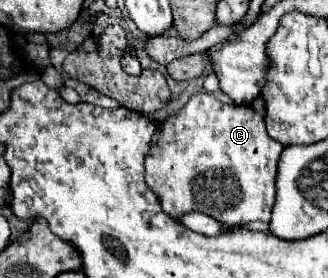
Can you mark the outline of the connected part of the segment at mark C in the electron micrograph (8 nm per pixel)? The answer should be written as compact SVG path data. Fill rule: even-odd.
M195 93L179 111L171 113L153 135L153 147L145 159L145 183L157 195L163 211L181 219L185 213L203 211L219 219L227 227L237 227L249 221L269 221L275 203L275 175L279 155L285 145L267 137L263 115L251 107L233 107L215 99L211 93ZM223 193L229 199L213 199L211 195Z

